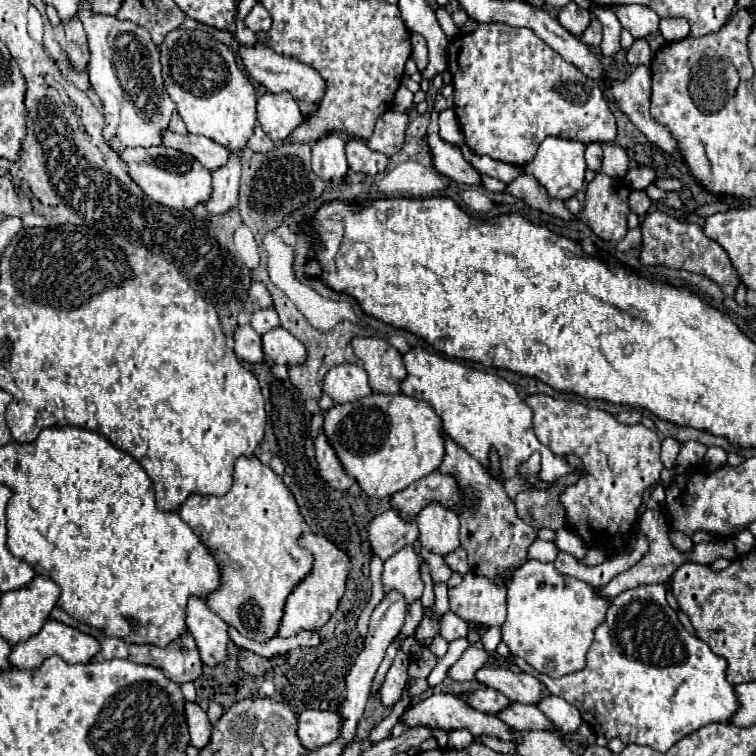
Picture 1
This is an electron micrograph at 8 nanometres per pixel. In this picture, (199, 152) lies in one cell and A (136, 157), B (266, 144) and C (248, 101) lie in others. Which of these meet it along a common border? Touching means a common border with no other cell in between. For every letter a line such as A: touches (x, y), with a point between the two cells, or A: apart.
A: touches (189, 154)
B: apart
C: touches (211, 139)

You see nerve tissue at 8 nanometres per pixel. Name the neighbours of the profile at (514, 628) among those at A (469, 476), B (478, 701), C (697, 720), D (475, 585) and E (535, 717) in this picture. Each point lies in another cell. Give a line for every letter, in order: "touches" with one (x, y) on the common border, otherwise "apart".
A: touches (520, 565)
B: apart
C: touches (571, 672)
D: touches (506, 605)
E: apart

